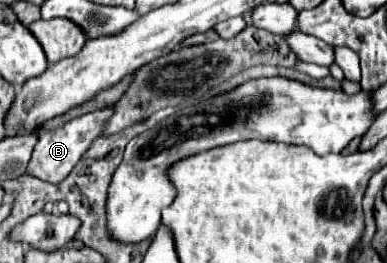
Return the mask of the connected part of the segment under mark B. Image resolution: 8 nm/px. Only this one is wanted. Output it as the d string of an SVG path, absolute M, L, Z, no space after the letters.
M109 107L107 111L93 111L87 115L81 115L79 119L71 119L69 123L65 123L65 127L59 127L59 129L51 129L51 131L35 129L33 133L37 133L39 139L33 149L27 173L47 183L61 183L73 171L79 159L87 153L89 145L93 145L93 141L103 133L109 113L113 113L113 107Z

